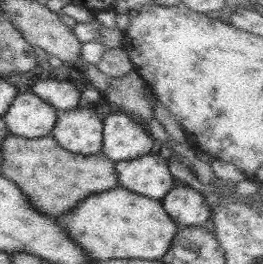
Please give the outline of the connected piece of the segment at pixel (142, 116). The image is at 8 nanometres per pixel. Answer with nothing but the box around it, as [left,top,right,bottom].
[105,69,154,125]

